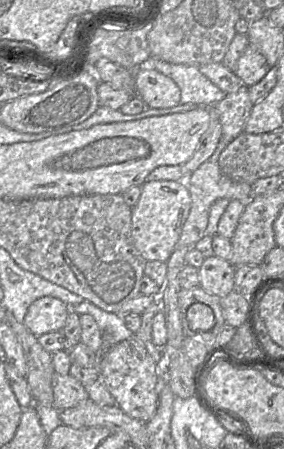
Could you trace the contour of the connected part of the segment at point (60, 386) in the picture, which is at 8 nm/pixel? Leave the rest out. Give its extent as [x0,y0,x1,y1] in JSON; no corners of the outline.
[52,373,89,411]

